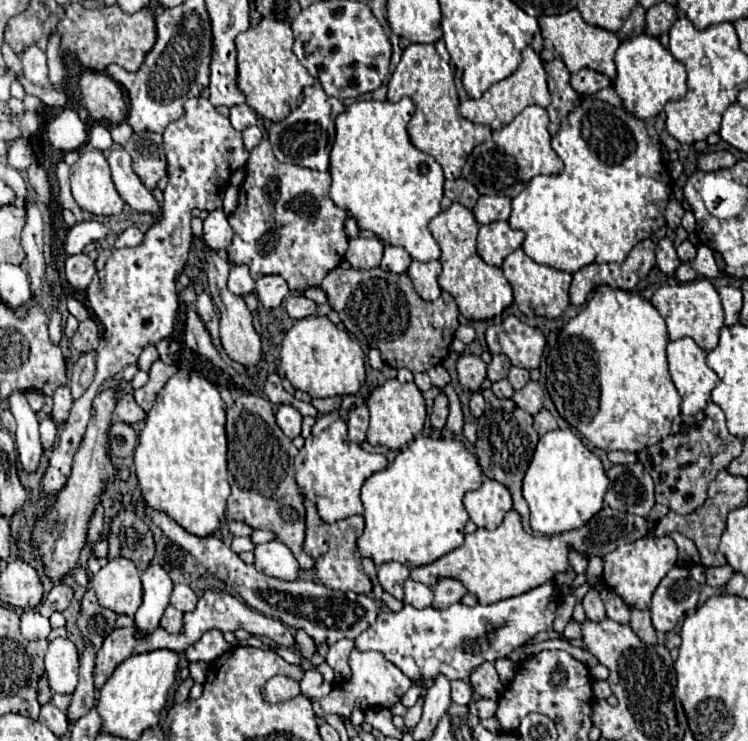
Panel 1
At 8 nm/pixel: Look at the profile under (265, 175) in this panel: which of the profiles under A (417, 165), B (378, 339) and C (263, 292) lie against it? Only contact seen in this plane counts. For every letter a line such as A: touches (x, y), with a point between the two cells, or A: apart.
A: touches (332, 199)
B: touches (327, 273)
C: touches (279, 275)

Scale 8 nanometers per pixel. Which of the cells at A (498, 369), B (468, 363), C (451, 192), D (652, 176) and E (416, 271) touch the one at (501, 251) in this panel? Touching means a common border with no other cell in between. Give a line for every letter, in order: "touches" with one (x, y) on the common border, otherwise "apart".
A: apart
B: apart
C: apart
D: touches (518, 229)
E: apart

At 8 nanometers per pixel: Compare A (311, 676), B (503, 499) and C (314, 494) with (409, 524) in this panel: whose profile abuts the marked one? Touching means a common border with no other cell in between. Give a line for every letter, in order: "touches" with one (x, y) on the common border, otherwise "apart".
A: apart
B: touches (465, 494)
C: touches (365, 480)

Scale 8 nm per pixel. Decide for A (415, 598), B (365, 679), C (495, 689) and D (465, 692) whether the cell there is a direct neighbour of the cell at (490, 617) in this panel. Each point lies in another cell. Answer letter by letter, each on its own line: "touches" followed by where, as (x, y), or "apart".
A: touches (417, 607)
B: touches (388, 660)
C: touches (478, 667)
D: touches (460, 679)

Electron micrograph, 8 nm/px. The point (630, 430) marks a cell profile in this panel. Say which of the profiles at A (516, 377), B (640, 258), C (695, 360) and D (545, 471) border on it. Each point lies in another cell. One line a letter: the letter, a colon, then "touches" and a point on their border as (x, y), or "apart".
A: apart
B: touches (627, 290)
C: touches (672, 379)
D: touches (580, 435)

